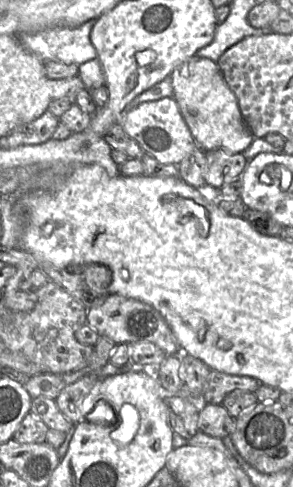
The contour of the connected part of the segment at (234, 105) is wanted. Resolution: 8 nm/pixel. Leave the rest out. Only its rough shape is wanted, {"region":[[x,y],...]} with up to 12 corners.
{"region":[[217,62],[170,74],[198,146],[243,153],[254,135]]}

